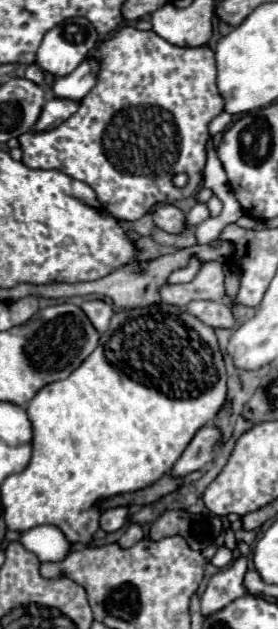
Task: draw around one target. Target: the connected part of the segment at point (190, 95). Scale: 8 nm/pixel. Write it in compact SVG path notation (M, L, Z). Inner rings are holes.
M127 25L127 27L119 29L113 39L103 41L101 47L93 55L97 55L101 59L101 69L99 69L97 85L81 101L79 111L73 117L69 117L65 123L61 123L59 127L55 127L53 131L41 131L41 133L39 131L27 131L25 135L19 137L19 147L23 151L23 163L27 167L31 167L31 169L59 169L65 175L87 183L97 193L97 197L101 201L101 207L105 211L109 211L119 221L137 221L143 215L147 215L155 205L173 203L173 201L179 201L179 199L193 197L197 187L203 181L205 141L209 139L207 125L209 125L209 121L215 115L219 115L223 111L223 105L225 105L225 101L221 99L221 95L217 91L217 83L215 83L215 79L217 79L217 63L213 63L213 51L209 47L197 47L197 49L193 49L193 47L177 47L177 45L171 45L171 43L163 41L155 31L139 31L139 29L131 27L131 25ZM175 173L187 173L189 175L189 183L187 183L185 189L177 189L177 187L171 185L171 177Z

